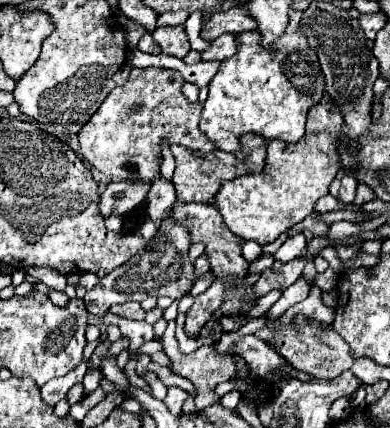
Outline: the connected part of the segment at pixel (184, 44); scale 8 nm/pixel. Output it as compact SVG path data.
M179 24L179 26L159 26L153 32L153 38L165 54L171 54L171 56L177 56L177 58L183 58L191 50L183 24Z

